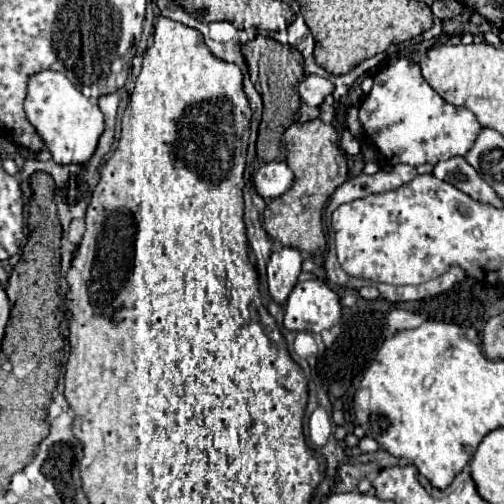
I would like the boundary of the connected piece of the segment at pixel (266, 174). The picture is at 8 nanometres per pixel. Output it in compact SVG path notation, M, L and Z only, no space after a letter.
M272 161L262 165L254 173L254 187L264 201L272 201L280 195L284 195L294 181L294 175L290 167L284 161Z

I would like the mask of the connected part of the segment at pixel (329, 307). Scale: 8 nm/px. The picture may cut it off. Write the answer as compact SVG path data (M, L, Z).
M322 279L296 283L284 303L284 327L296 333L320 333L338 323L340 317L340 299Z

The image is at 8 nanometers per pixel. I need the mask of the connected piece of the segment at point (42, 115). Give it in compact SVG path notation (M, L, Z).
M40 71L28 79L24 111L28 115L28 121L36 127L38 135L44 139L54 161L60 165L70 163L86 165L98 147L100 135L104 133L104 115L100 107L90 103L68 81L68 77L58 71Z

